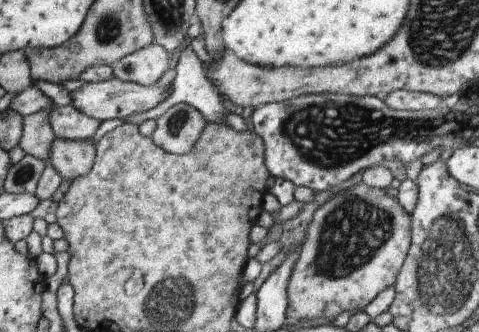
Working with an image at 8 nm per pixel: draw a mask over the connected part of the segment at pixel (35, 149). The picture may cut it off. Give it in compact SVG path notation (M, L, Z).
M44 107L39 111L26 113L23 120L23 131L19 145L27 155L41 158L50 165L47 154L51 142L56 138L51 127L51 112L56 108Z

